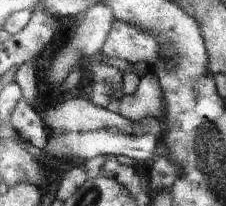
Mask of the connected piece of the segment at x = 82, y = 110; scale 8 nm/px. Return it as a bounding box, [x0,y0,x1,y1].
[42,98,138,135]

